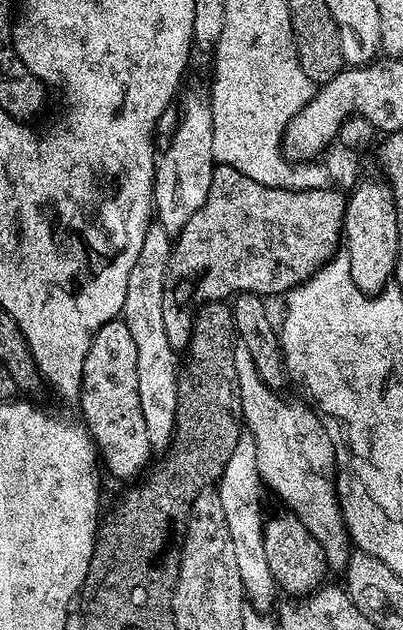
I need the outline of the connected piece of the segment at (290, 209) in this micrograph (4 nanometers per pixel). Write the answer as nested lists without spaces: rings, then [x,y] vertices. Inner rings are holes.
[[[216,164],[213,170],[213,180],[209,182],[209,194],[205,198],[205,206],[201,206],[201,210],[197,210],[197,214],[193,214],[189,218],[189,222],[185,222],[185,226],[177,233],[182,240],[227,240],[227,244],[243,244],[243,268],[247,268],[247,292],[256,292],[258,296],[264,298],[272,298],[280,292],[286,294],[295,287],[296,284],[302,284],[312,272],[319,271],[324,264],[332,259],[331,256],[335,251],[340,251],[341,241],[344,239],[342,223],[335,222],[331,224],[331,200],[327,194],[312,194],[311,192],[296,192],[293,188],[274,188],[273,186],[265,186],[261,182],[253,182],[253,178],[249,178],[246,174],[241,174],[241,170],[233,170],[233,166],[225,166],[224,164]]]

